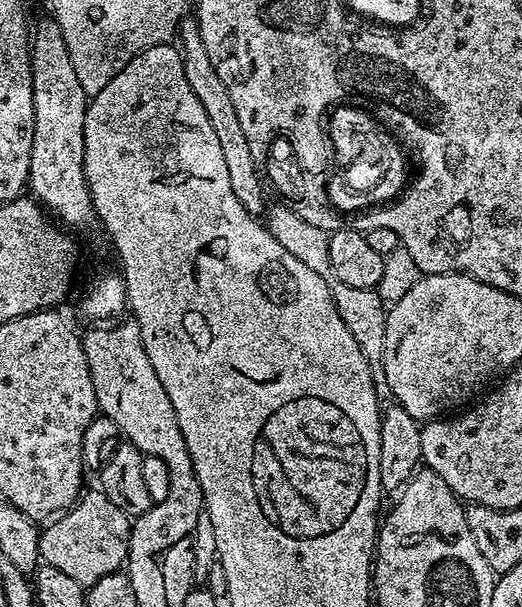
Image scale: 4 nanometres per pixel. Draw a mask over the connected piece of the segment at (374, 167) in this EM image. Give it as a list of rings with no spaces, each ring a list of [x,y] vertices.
[[[354,107],[332,108],[325,121],[325,133],[329,145],[331,141],[331,165],[339,176],[327,193],[325,189],[326,200],[347,215],[382,206],[383,193],[394,194],[395,181],[407,173],[409,157],[403,146],[367,110]]]

